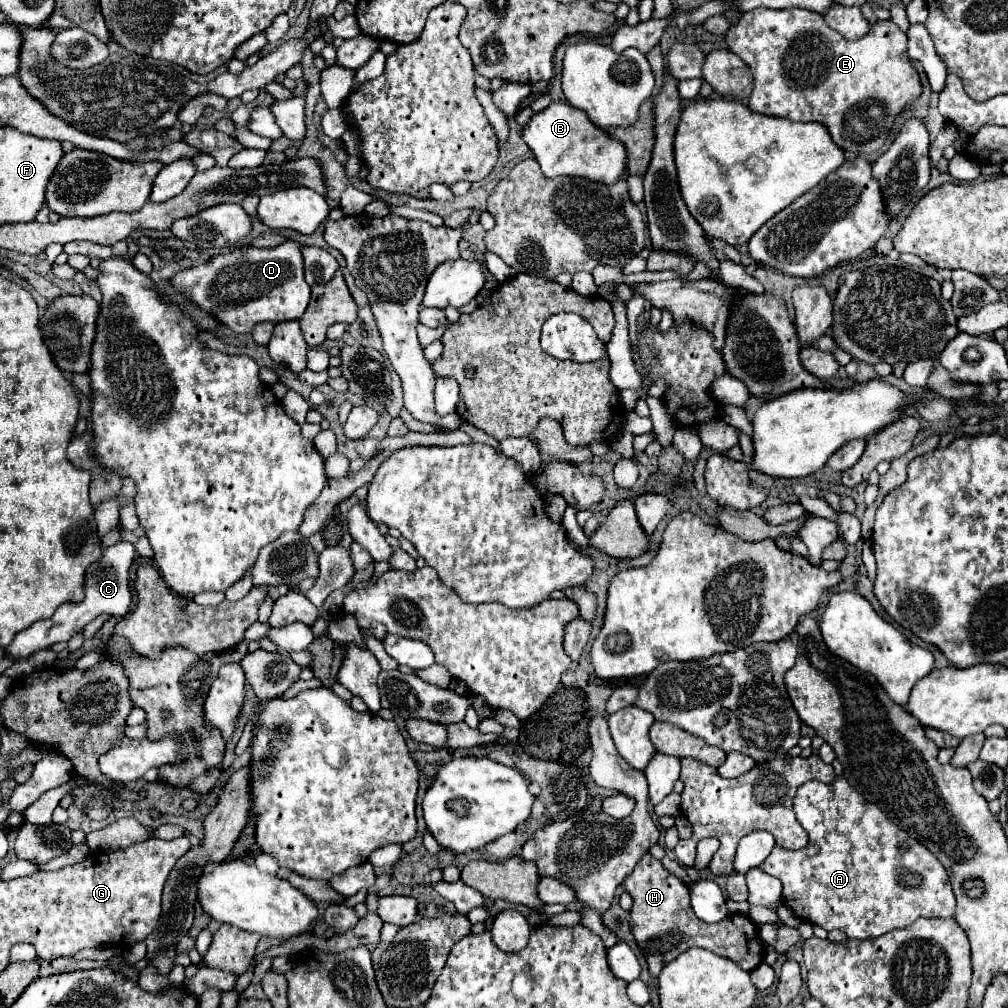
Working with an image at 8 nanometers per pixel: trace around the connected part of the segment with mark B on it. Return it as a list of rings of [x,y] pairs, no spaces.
[[[551,102],[545,110],[533,114],[533,118],[523,126],[521,136],[547,178],[567,174],[613,184],[625,172],[625,146],[619,140],[609,138],[605,130],[597,128],[585,116],[585,112],[573,108],[567,102]]]

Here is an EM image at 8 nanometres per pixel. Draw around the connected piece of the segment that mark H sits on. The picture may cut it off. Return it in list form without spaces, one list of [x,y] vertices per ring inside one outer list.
[[[649,852],[641,858],[635,870],[623,882],[625,890],[633,896],[633,906],[629,912],[631,934],[635,936],[637,946],[641,948],[651,976],[659,976],[661,968],[675,960],[687,948],[699,946],[711,950],[723,958],[733,960],[743,970],[753,970],[763,960],[763,944],[759,940],[757,926],[741,914],[733,914],[721,924],[707,924],[699,920],[691,908],[689,888],[675,874],[663,868],[663,864],[653,858]]]

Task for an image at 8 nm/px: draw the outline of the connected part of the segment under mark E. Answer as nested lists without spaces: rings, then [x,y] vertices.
[[[755,8],[745,12],[739,24],[733,26],[725,38],[729,50],[735,52],[753,72],[755,88],[749,98],[749,108],[753,112],[799,122],[821,122],[827,126],[833,142],[849,154],[871,154],[879,150],[901,108],[921,94],[919,74],[907,56],[907,34],[891,20],[875,22],[865,38],[849,42],[829,28],[819,12],[805,8]]]

